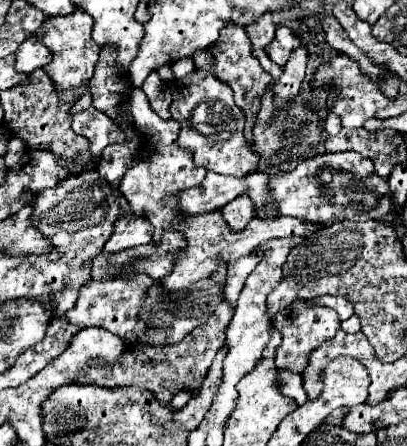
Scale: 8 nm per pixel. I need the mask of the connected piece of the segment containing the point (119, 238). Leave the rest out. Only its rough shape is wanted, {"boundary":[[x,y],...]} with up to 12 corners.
{"boundary":[[147,218],[117,222],[103,250],[109,254],[149,244],[153,226]]}

